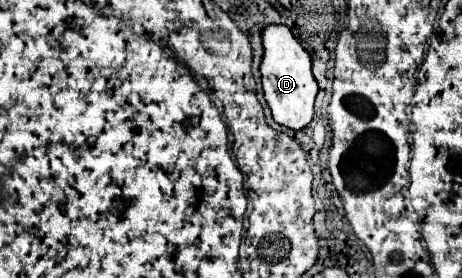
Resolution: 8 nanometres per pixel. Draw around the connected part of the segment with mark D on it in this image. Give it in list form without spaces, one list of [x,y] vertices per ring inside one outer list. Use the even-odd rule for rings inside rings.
[[[265,25],[261,31],[263,39],[263,61],[261,61],[261,79],[265,101],[273,113],[275,123],[289,129],[303,129],[313,119],[313,103],[319,91],[317,81],[311,73],[311,57],[293,37],[285,25]]]

